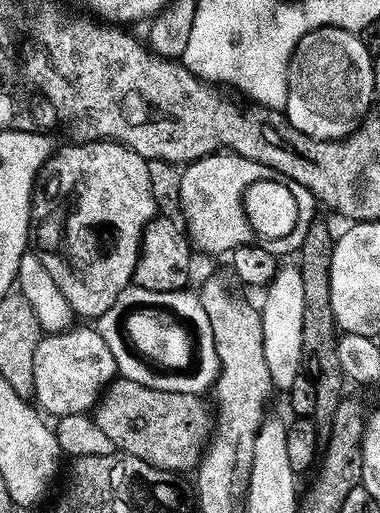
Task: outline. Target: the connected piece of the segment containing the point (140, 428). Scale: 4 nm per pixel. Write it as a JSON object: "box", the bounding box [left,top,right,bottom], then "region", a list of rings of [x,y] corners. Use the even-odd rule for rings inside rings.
{"box":[91,378,211,474],"region":[[[117,378],[101,393],[101,398],[92,409],[91,415],[99,430],[103,430],[107,438],[111,438],[116,451],[126,452],[135,458],[143,458],[143,462],[162,468],[164,472],[180,474],[180,472],[191,471],[193,467],[196,469],[202,463],[211,439],[211,408],[201,400],[204,399],[198,394],[155,390],[139,382]]]}

